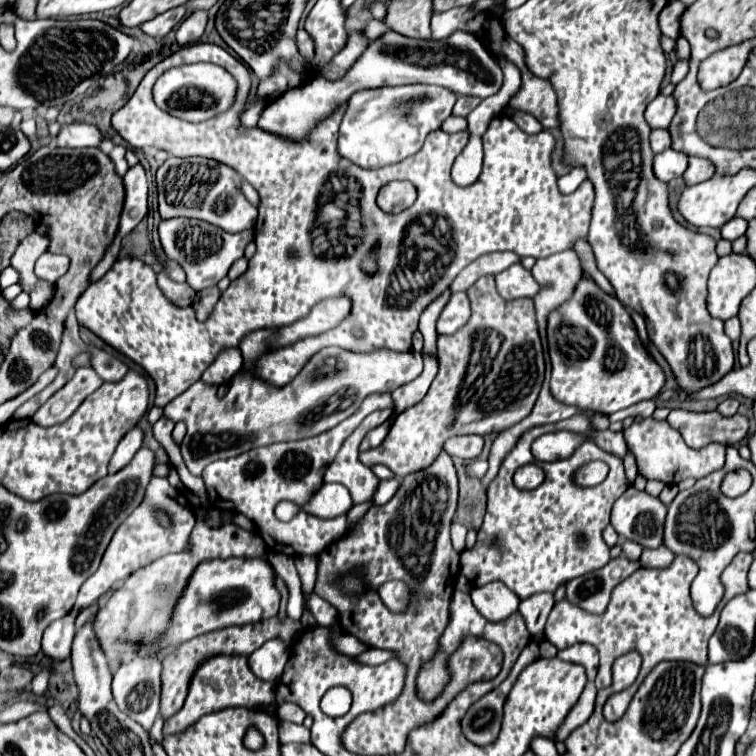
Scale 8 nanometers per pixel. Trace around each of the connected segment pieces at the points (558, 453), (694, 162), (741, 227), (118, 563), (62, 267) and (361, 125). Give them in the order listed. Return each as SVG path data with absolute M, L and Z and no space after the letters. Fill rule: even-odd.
M572 432L547 433L533 442L532 454L536 460L558 460L570 456L580 444L582 438Z
M690 158L688 168L686 168L682 178L684 178L686 186L692 186L692 184L698 184L698 182L704 182L704 180L712 178L712 174L714 174L714 168L712 168L712 164L708 164L708 160Z
M732 218L730 222L726 222L724 226L722 226L722 238L724 240L736 240L736 238L740 238L740 236L744 236L744 232L746 232L746 228L748 228L748 222L744 220L744 218Z
M154 478L148 484L144 502L140 504L140 508L136 508L114 532L112 542L108 544L104 556L102 556L102 564L96 570L96 574L92 574L86 582L81 586L76 602L70 612L80 612L97 603L98 599L108 588L114 586L114 582L126 580L132 572L136 572L138 568L158 560L160 556L168 554L168 552L182 552L188 548L188 538L190 532L194 528L194 512L192 512L192 504L186 500L184 494L180 494L176 488L172 488L168 484L166 478ZM156 512L166 512L168 516L172 516L172 526L164 530L164 526L160 526Z
M44 252L44 256L38 258L36 262L36 276L42 278L42 280L48 280L50 284L54 284L60 276L66 274L70 266L70 258L64 256L64 254L50 254L50 252Z
M412 84L412 86L384 86L372 90L360 90L352 94L348 108L344 112L338 136L338 154L360 168L380 168L388 164L396 164L422 148L422 142L428 132L440 128L442 120L452 114L456 102L456 94L444 86L426 86L426 84Z

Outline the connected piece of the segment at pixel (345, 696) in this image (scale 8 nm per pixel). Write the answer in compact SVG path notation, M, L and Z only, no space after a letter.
M334 686L322 698L322 712L328 716L342 716L350 710L350 704L352 704L350 690L344 686Z

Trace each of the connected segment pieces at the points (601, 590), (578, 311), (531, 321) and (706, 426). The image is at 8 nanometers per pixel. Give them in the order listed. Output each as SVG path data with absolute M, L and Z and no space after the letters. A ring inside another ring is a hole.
M624 556L610 560L604 568L588 572L566 584L566 598L580 608L600 614L610 602L610 592L616 584L626 580L640 568L640 562L632 562Z
M582 276L572 296L548 314L548 354L552 362L552 396L562 404L578 406L582 410L592 410L608 416L640 400L654 398L664 386L664 372L642 348L628 310L620 306L614 296L598 288L596 282L588 276Z
M484 276L472 288L466 290L468 300L472 304L472 316L470 320L452 336L438 336L438 376L434 378L428 394L418 402L416 406L404 410L398 414L394 420L386 440L368 452L360 452L360 462L364 466L374 466L374 464L384 464L388 466L398 478L406 476L408 472L416 472L420 468L428 468L432 460L442 450L442 444L450 436L460 436L460 434L490 434L490 432L500 432L522 418L526 418L538 398L542 380L544 380L544 354L542 354L542 344L536 328L536 318L534 318L534 308L532 300L520 298L520 300L504 300L494 286L494 276ZM492 336L500 340L500 344L494 344L492 348Z
M672 410L668 414L668 422L672 428L680 430L686 444L694 450L700 450L712 442L732 446L740 444L748 436L748 418L736 414L732 418L724 418L718 412L688 412L688 410Z

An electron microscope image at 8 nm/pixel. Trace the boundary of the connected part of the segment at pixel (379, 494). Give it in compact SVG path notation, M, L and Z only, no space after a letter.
M380 480L378 488L376 488L374 496L372 496L372 504L374 506L386 504L396 494L396 488L398 488L398 480Z

